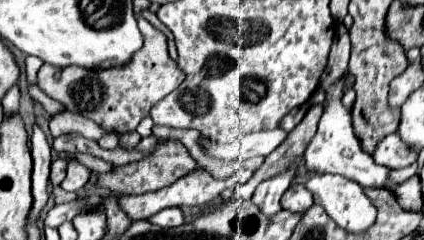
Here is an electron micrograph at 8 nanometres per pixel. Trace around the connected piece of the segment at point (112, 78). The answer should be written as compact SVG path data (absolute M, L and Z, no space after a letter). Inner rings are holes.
M139 17L137 21L145 37L145 45L141 51L137 51L137 55L133 55L133 59L125 67L95 71L93 75L93 71L85 71L81 67L61 69L45 63L39 71L39 87L51 99L65 105L67 111L79 113L85 119L101 123L101 127L107 127L107 131L115 133L135 131L139 121L149 115L151 107L165 95L169 95L173 89L177 89L185 79L185 73L175 65L175 61L167 53L165 35L143 17ZM93 83L95 83L95 97L93 97Z

